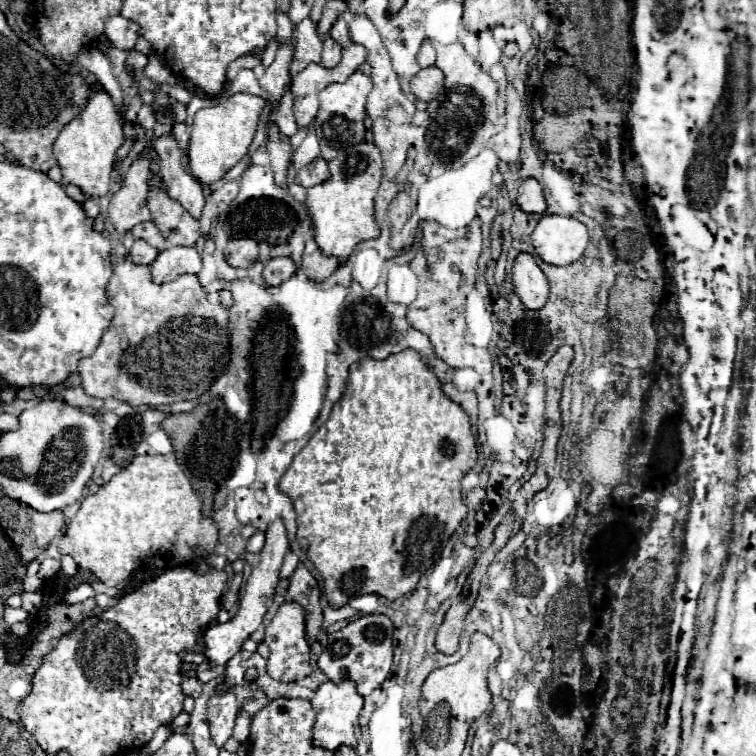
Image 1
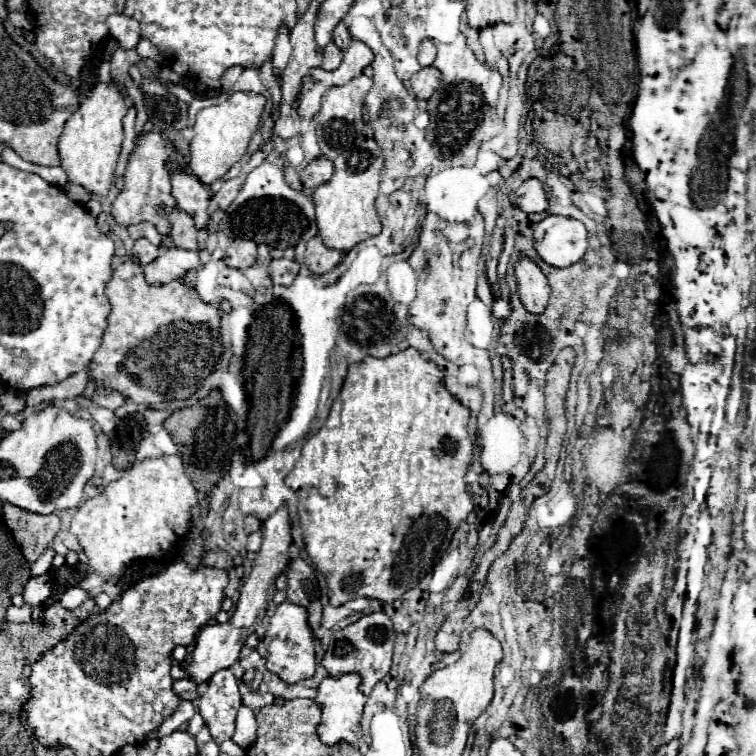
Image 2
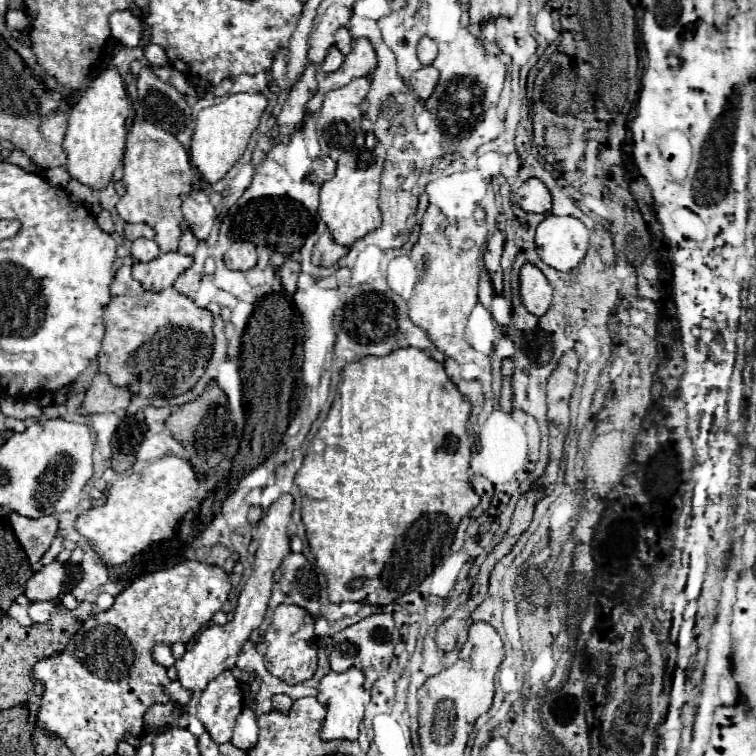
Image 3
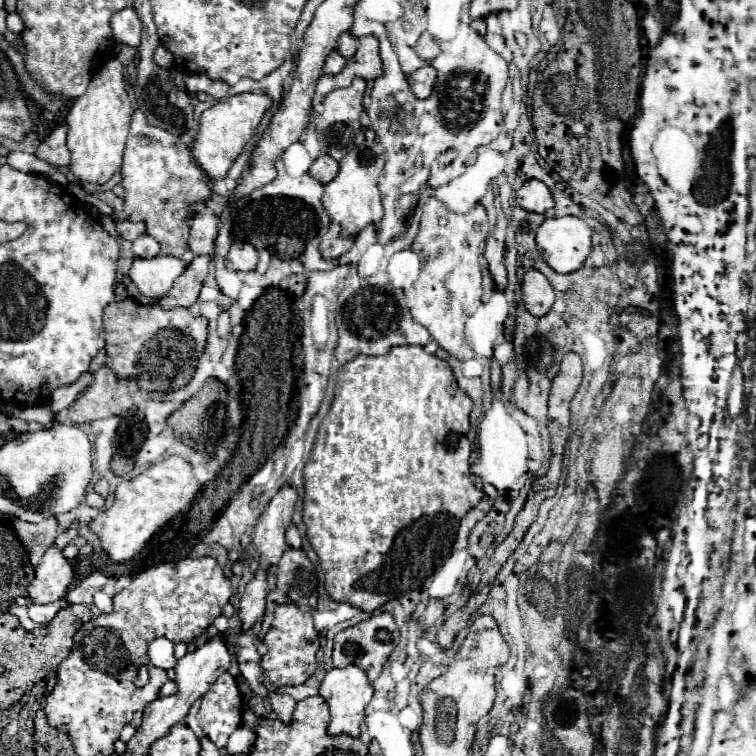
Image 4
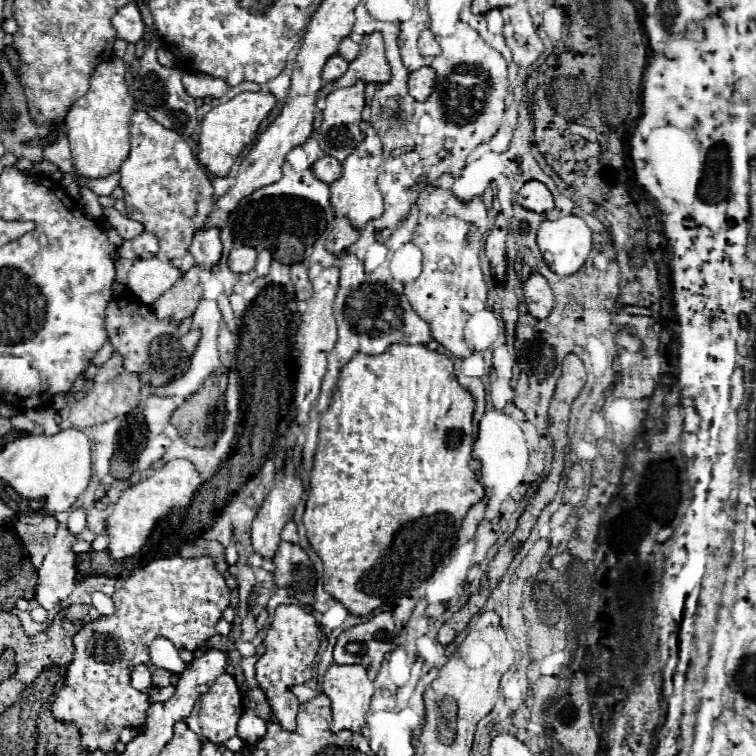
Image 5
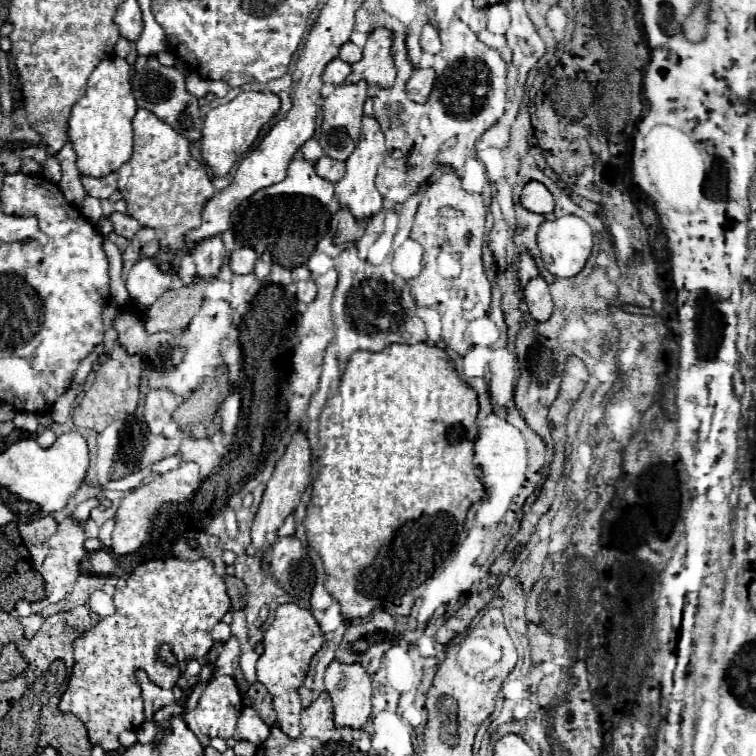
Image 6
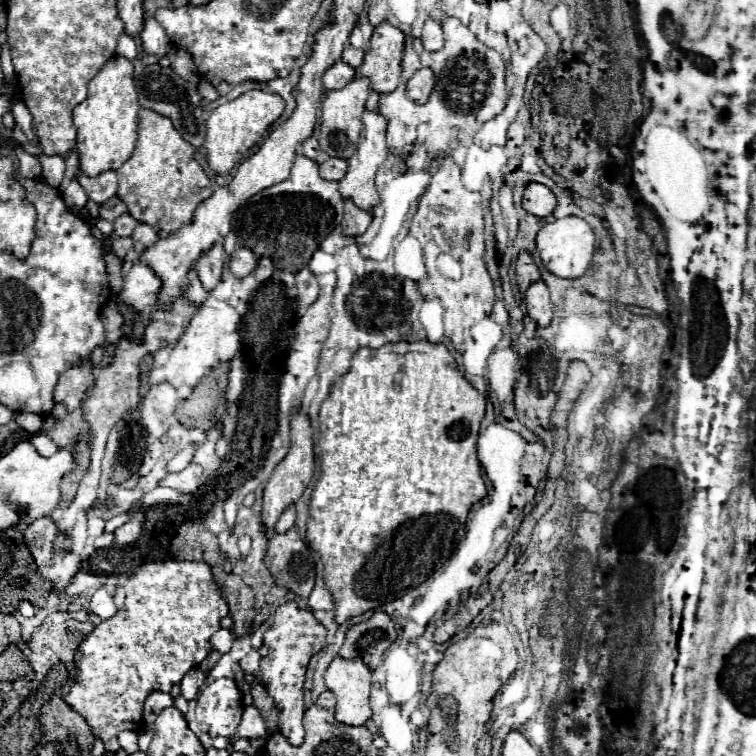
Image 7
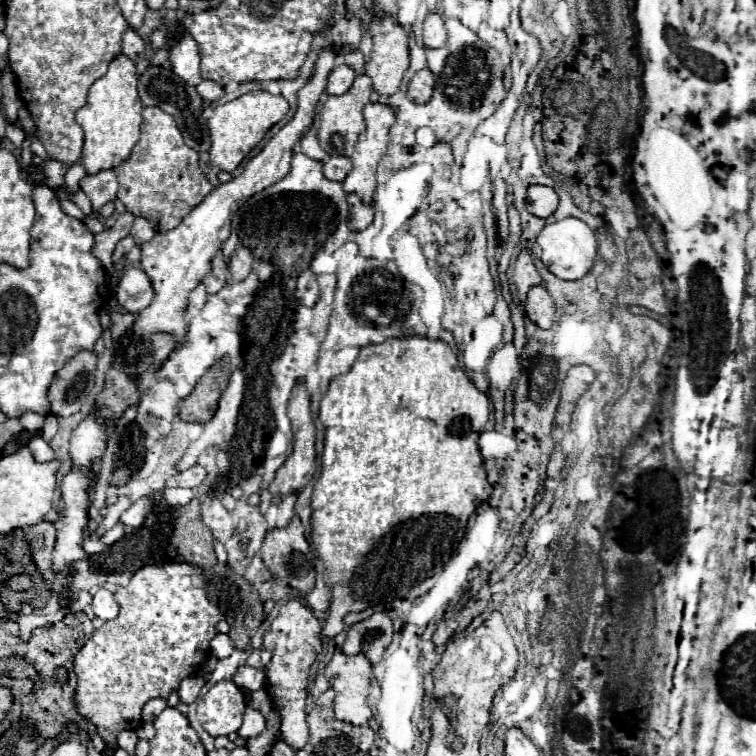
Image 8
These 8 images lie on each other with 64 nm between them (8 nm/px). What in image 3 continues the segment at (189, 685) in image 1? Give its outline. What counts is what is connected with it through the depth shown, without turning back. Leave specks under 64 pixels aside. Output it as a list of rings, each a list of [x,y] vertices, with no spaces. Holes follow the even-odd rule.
[[[178,680],[170,682],[166,690],[168,690],[170,698],[172,698],[174,702],[178,702],[178,704],[188,704],[188,702],[190,702],[190,698],[192,698],[192,690],[186,690]]]

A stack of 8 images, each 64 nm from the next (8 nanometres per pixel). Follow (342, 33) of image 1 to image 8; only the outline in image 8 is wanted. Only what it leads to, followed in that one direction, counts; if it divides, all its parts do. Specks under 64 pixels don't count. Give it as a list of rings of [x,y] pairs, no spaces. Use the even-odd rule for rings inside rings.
[[[346,50],[344,52],[344,64],[354,68],[356,74],[362,74],[364,72],[364,56],[360,50]]]

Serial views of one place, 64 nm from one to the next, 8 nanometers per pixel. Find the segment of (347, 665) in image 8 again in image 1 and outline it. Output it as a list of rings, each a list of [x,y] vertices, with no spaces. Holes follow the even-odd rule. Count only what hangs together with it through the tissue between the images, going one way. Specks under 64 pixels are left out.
[[[344,680],[342,684],[324,682],[316,696],[310,700],[312,708],[316,712],[316,722],[312,726],[312,742],[314,746],[320,746],[324,750],[336,750],[340,746],[356,748],[356,726],[358,726],[358,714],[362,710],[362,696],[356,692],[356,684]]]

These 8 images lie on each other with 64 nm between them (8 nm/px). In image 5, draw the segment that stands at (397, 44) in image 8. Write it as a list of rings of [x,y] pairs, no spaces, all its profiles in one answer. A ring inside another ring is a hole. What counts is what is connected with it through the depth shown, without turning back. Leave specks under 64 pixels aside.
[[[368,34],[362,38],[360,42],[360,54],[356,60],[350,62],[348,70],[344,76],[340,76],[334,82],[326,82],[320,90],[318,90],[318,100],[326,98],[328,92],[336,90],[336,88],[344,88],[344,86],[352,86],[356,80],[364,80],[364,82],[388,82],[390,78],[390,70],[388,70],[388,62],[384,58],[384,40],[380,38],[380,34]]]

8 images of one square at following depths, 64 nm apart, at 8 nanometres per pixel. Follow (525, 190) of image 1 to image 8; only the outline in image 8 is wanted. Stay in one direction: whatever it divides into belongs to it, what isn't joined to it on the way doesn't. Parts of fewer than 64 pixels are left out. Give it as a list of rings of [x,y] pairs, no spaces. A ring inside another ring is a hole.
[[[534,184],[528,188],[526,208],[530,214],[534,214],[538,218],[548,218],[558,208],[558,194],[548,186]]]

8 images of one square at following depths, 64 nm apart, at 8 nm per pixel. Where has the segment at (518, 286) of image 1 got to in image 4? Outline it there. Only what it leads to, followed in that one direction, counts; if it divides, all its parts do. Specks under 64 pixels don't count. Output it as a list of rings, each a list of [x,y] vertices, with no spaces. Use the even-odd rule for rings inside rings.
[[[528,268],[522,280],[524,306],[534,316],[544,316],[554,304],[554,290],[546,276],[536,268]]]

